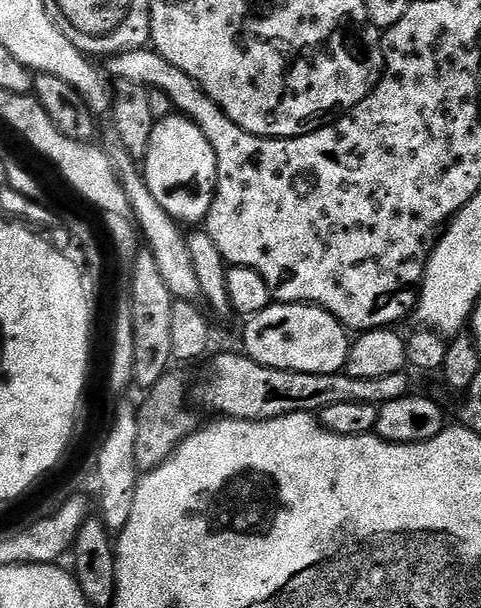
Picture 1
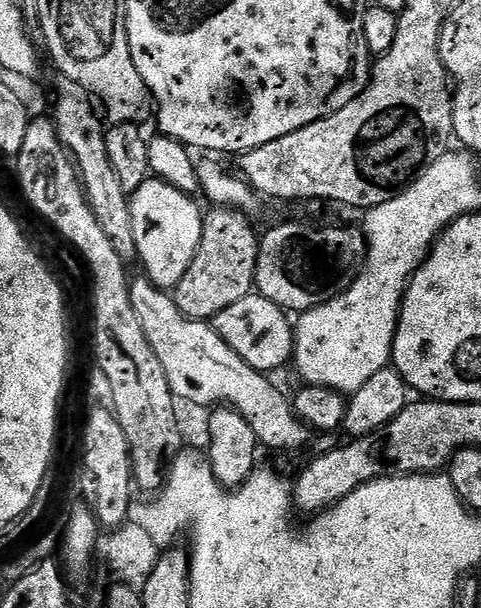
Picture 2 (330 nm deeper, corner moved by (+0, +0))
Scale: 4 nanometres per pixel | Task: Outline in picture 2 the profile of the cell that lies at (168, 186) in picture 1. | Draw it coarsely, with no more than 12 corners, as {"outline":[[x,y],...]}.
{"outline":[[149,178],[127,219],[148,276],[175,289],[202,242],[189,193]]}

